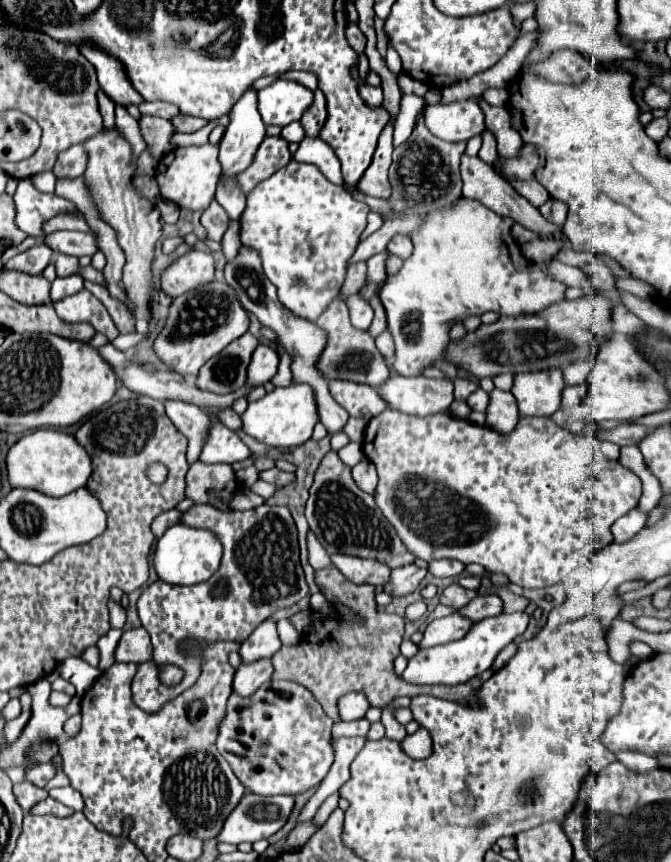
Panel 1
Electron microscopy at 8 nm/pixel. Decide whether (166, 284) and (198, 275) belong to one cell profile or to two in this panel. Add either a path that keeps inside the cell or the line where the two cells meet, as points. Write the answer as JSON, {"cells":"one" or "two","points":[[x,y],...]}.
{"cells":"one","points":[[179,274]]}

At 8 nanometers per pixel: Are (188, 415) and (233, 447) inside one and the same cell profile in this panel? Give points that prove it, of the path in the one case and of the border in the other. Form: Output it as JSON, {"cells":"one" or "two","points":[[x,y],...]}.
{"cells":"two","points":[[199,461],[200,453],[203,451],[204,445],[207,443],[208,433],[211,429],[212,423]]}

